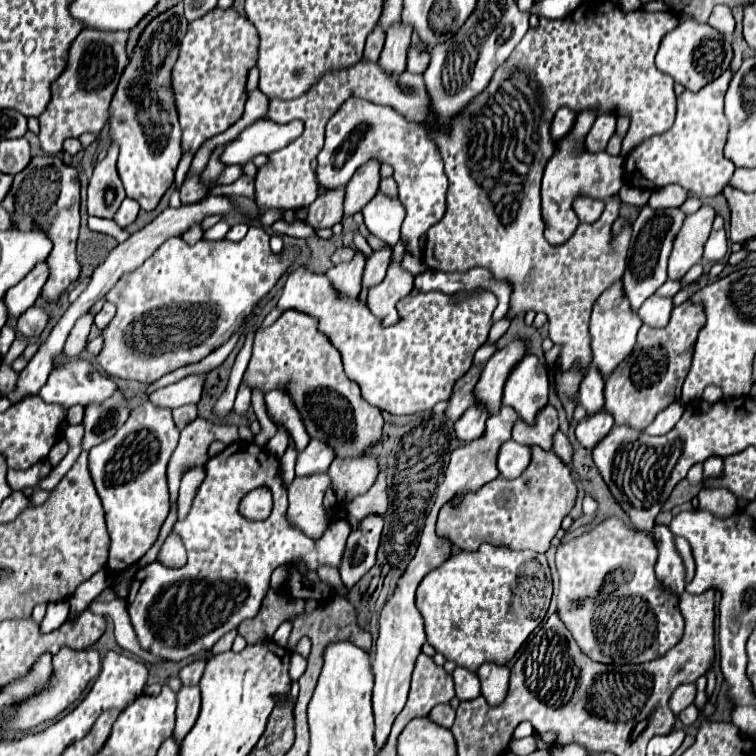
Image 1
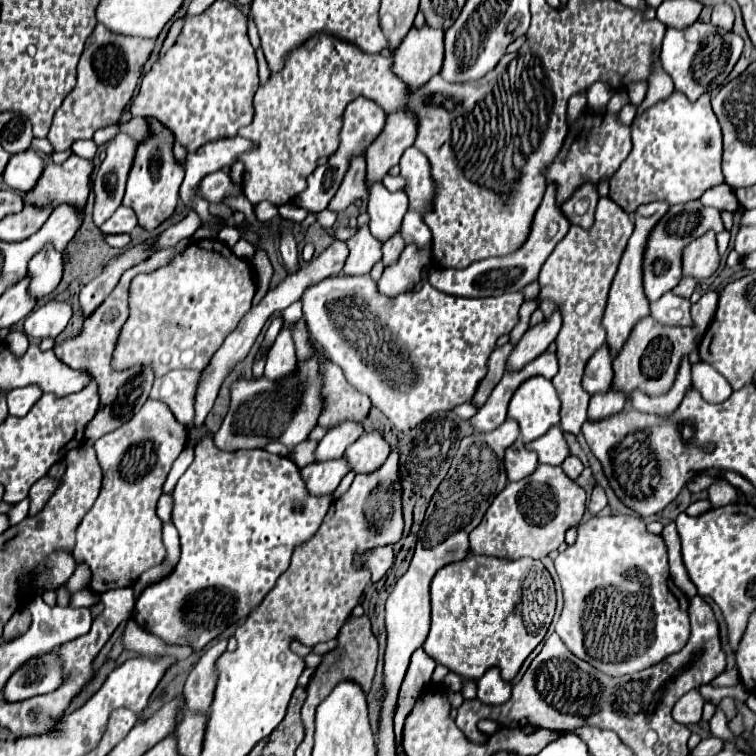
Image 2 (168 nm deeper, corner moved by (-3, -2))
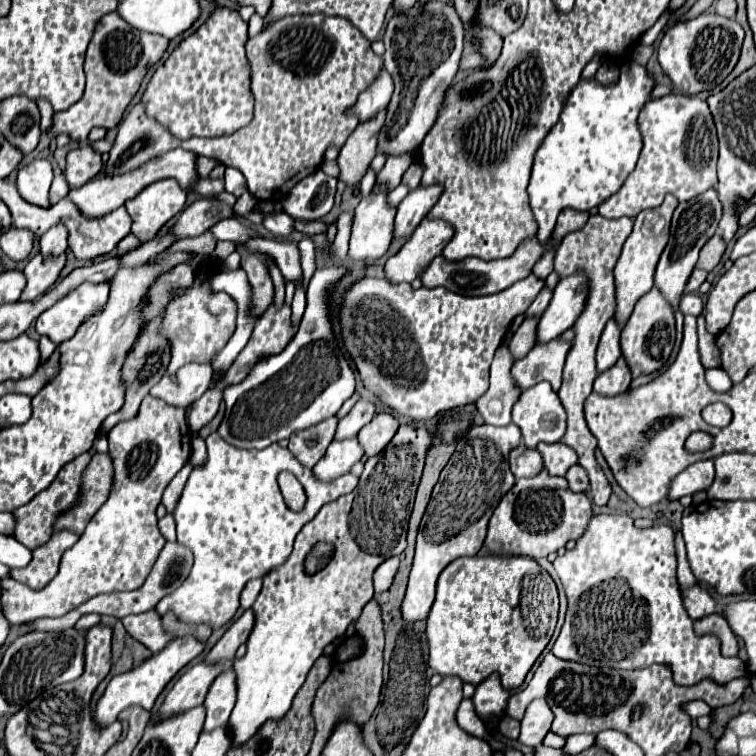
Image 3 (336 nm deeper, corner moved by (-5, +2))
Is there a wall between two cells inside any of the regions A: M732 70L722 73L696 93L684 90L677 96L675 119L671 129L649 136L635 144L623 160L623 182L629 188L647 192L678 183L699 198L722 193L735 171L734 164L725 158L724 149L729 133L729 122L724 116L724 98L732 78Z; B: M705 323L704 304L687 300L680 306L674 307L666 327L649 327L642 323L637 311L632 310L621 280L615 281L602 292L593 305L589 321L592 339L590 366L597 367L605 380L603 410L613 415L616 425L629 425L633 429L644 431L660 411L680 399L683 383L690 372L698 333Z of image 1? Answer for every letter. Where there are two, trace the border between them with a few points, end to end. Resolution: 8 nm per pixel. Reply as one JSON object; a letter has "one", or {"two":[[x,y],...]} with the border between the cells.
{"A":"one","B":{"two":[[642,323],[637,331],[636,339],[630,352],[611,371],[605,380]]}}

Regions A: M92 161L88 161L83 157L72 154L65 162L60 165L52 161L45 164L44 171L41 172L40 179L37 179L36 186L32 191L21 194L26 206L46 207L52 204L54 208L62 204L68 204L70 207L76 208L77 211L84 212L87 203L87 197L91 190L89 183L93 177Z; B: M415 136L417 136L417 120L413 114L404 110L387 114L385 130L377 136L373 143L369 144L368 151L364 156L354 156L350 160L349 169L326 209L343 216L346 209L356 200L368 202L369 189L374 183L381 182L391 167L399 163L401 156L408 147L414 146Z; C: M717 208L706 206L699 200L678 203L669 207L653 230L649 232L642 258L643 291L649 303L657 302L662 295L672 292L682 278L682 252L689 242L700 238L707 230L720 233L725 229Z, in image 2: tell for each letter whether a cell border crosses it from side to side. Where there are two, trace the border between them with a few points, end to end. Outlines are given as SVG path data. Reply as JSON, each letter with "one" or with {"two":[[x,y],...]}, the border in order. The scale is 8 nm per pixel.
{"A":"one","B":{"two":[[364,156],[365,186],[368,189]]},"C":"one"}

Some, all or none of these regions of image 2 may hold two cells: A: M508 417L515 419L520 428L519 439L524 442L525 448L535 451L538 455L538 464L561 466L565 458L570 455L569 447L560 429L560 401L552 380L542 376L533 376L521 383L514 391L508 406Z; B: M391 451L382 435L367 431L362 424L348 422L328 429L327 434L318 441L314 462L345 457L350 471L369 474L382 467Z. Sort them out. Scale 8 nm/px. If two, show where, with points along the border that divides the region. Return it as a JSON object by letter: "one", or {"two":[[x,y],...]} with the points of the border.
{"A":{"two":[[558,425],[552,425],[539,437],[524,443]]},"B":{"two":[[365,429],[344,451],[344,456]]}}

